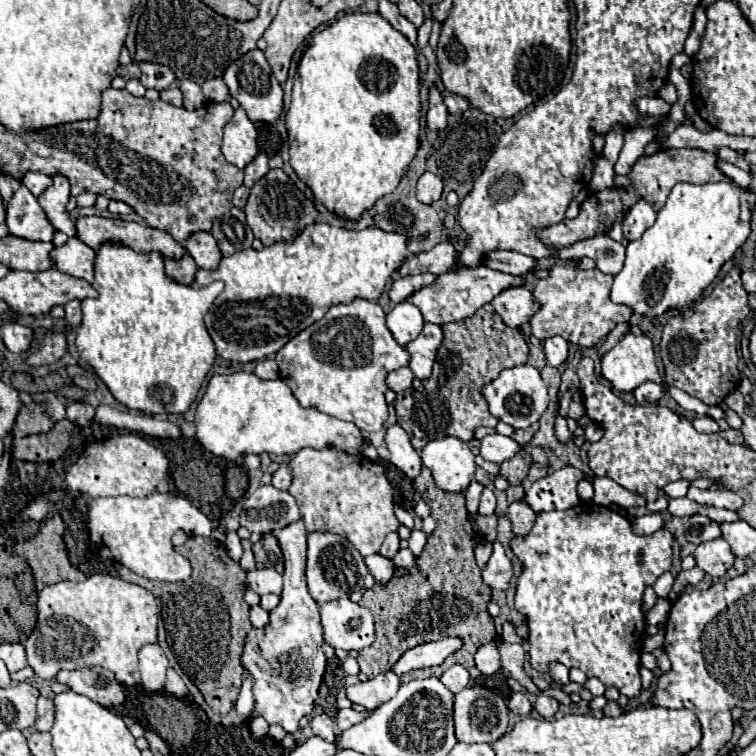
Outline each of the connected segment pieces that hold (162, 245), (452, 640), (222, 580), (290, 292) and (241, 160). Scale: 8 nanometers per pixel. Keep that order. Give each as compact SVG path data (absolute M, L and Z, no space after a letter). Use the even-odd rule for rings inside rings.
M79 217L77 219L77 239L81 239L91 249L99 249L101 243L113 241L139 251L159 251L163 257L181 257L185 247L181 247L169 233L153 227L143 227L137 223L127 223L123 219L107 217Z
M445 637L445 639L433 641L433 643L417 645L417 647L409 649L407 653L403 653L403 657L393 665L393 671L401 677L413 669L441 665L451 653L461 649L461 645L463 645L463 639L459 639L459 637Z
M189 537L183 549L185 551L179 553L193 563L193 583L147 581L123 565L115 567L123 581L141 585L161 599L163 623L173 655L177 657L183 673L199 687L213 711L225 715L235 705L241 689L241 677L245 675L241 655L245 649L245 637L251 629L249 605L243 599L243 593L247 591L247 571L239 563L231 561L221 545L211 543L207 537Z
M313 223L299 229L291 241L273 243L261 251L243 249L231 257L223 257L215 271L199 269L193 289L211 285L213 281L223 281L225 289L215 299L211 315L205 315L207 331L217 347L217 355L227 361L247 363L267 359L275 355L287 341L291 341L299 331L307 329L315 321L323 319L331 305L351 303L353 299L379 299L387 279L399 269L407 257L407 239L397 233L387 233L377 227L367 227L363 231L347 231L331 227L327 223Z
M241 107L235 111L233 119L225 125L223 133L225 135L221 153L231 165L245 169L259 153L259 147L257 147L257 128L249 121L249 117Z

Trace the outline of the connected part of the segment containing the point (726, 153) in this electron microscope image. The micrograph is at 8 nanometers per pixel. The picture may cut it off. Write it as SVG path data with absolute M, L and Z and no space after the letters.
M719 149L719 157L721 157L723 161L729 161L729 163L745 169L745 171L749 169L749 163L747 163L745 159L741 159L741 157L737 155L737 151L733 151L733 149Z

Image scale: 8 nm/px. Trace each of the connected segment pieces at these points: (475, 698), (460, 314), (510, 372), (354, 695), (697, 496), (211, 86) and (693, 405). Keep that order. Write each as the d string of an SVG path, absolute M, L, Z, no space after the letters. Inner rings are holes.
M473 685L473 687L465 687L463 691L459 691L455 695L455 735L457 741L465 741L465 743L493 743L495 739L499 739L505 731L507 731L507 721L509 721L509 707L505 705L503 697L497 695L495 691L481 687L481 685Z
M455 265L447 273L439 275L431 285L425 285L425 287L417 289L415 293L411 293L411 297L407 297L405 301L417 305L427 323L445 325L445 323L463 321L463 319L471 317L485 303L491 303L497 293L501 293L507 287L515 287L515 285L523 285L521 277L493 271L493 269L487 269L483 265L479 265L479 267Z
M519 365L513 369L503 369L501 375L483 389L483 395L489 403L491 415L497 417L499 421L511 425L513 429L531 427L535 421L539 421L539 417L545 413L547 403L549 403L547 387L541 379L539 371L533 369L531 365Z
M387 671L387 673L379 673L373 679L349 685L345 693L351 703L359 703L365 709L375 709L375 705L381 705L383 701L391 699L397 693L399 685L401 685L399 677L393 671Z
M689 487L687 491L687 497L695 503L703 503L703 505L713 505L713 507L721 507L721 509L739 509L743 505L741 497L733 491L725 491L725 489L707 489L707 491L701 491L701 489L695 489L695 487Z
M211 79L211 81L205 81L203 83L203 95L209 99L209 101L229 101L231 95L225 87L225 83L221 79Z
M668 386L667 390L670 395L677 401L677 403L685 410L696 413L701 416L711 416L713 418L717 417L717 420L725 417L724 411L717 405L716 408L710 408L705 405L703 402L699 401L696 398L689 396L687 393L677 389L675 387ZM712 409L712 410L711 410ZM713 411L713 412L712 412Z

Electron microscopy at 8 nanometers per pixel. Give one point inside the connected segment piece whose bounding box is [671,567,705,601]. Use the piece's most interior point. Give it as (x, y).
(695, 574)

